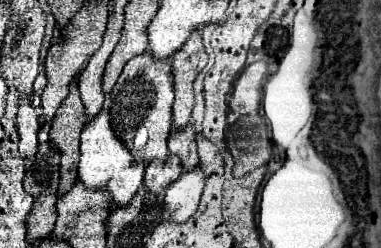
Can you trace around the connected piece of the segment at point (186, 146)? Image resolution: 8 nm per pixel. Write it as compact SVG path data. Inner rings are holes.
M188 124L186 130L172 130L172 134L168 138L168 150L170 150L170 154L174 154L174 156L180 158L184 172L194 170L198 166L194 126Z

